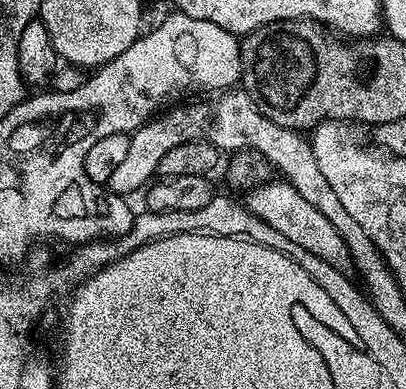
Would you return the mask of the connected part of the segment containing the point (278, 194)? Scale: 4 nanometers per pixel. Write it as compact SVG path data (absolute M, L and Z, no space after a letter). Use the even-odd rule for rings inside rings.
M286 182L279 183L260 184L257 188L250 189L248 197L243 197L242 200L244 207L258 218L262 218L266 226L274 226L274 230L290 238L290 242L302 246L302 250L310 250L310 254L322 258L322 262L330 262L330 266L347 269L350 261L342 234L338 234L338 230L334 230L334 225L318 210L318 206L310 206L310 202L306 202L306 198L302 198L302 194L294 190L294 186Z

